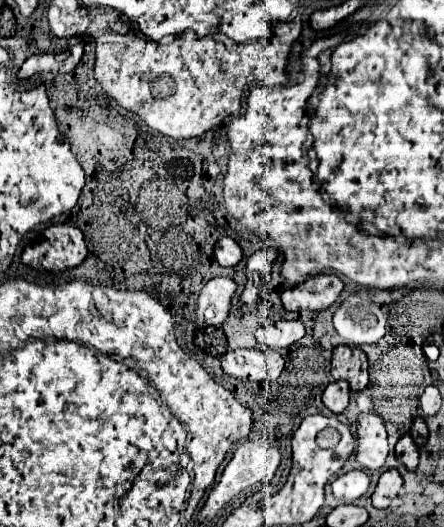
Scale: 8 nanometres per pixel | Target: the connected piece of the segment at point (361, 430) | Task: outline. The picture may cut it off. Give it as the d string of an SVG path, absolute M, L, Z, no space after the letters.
M362 412L356 424L356 438L356 460L370 472L380 470L388 456L388 440L382 418L372 412Z

